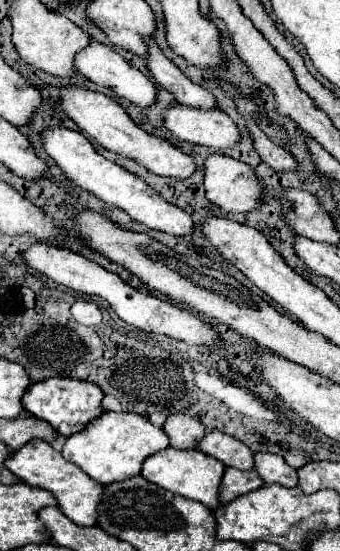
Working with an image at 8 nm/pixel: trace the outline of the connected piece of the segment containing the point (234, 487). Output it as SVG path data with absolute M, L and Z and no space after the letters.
M226 469L224 479L222 479L222 487L220 487L220 501L230 503L236 497L256 491L262 485L264 485L264 479L254 469L250 469L250 471Z

